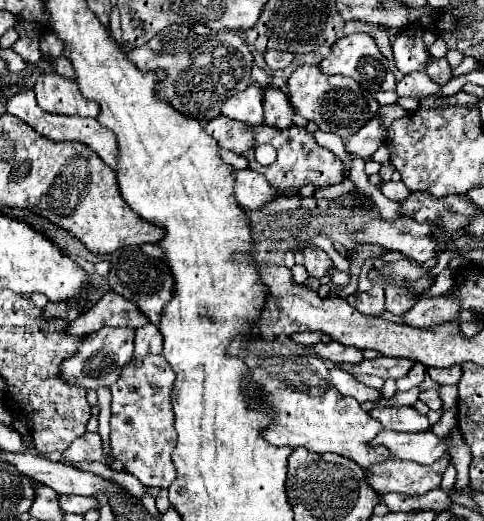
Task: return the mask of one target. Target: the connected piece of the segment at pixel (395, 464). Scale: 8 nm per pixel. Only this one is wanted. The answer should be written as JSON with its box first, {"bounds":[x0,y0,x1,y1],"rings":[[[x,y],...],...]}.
{"bounds":[368,455,450,496],"rings":[[[444,455],[432,466],[422,466],[410,460],[388,460],[386,464],[378,464],[378,468],[368,468],[368,480],[380,494],[406,492],[412,496],[422,496],[440,486],[442,474],[450,460],[449,455]]]}

